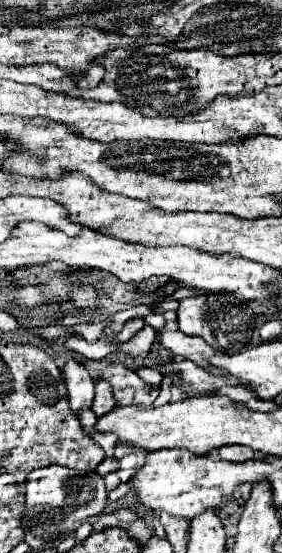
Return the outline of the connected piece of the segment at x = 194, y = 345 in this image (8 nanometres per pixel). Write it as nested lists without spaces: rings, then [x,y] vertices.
[[[162,328],[158,332],[158,338],[160,338],[160,346],[168,348],[172,354],[190,358],[194,362],[202,362],[202,366],[206,366],[206,358],[210,358],[210,354],[214,354],[214,350],[210,350],[210,346],[206,346],[204,338],[186,336],[180,330]]]

